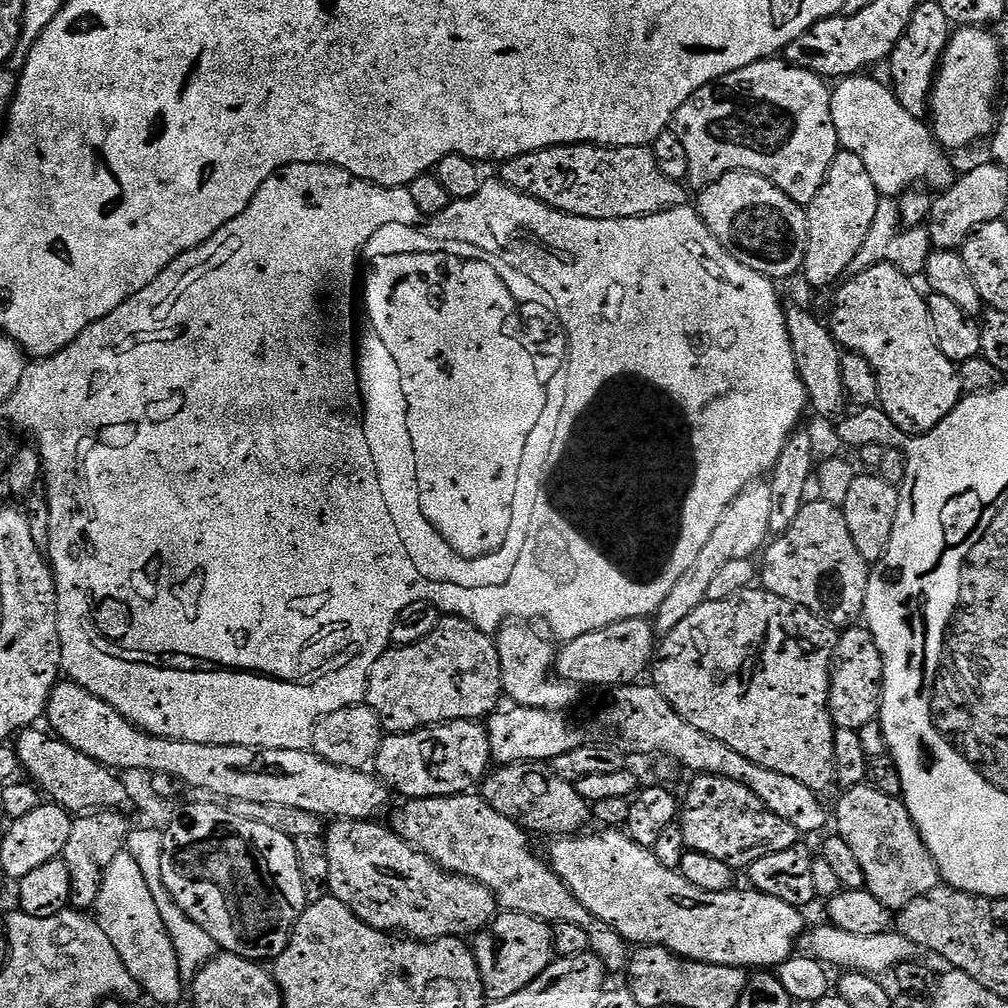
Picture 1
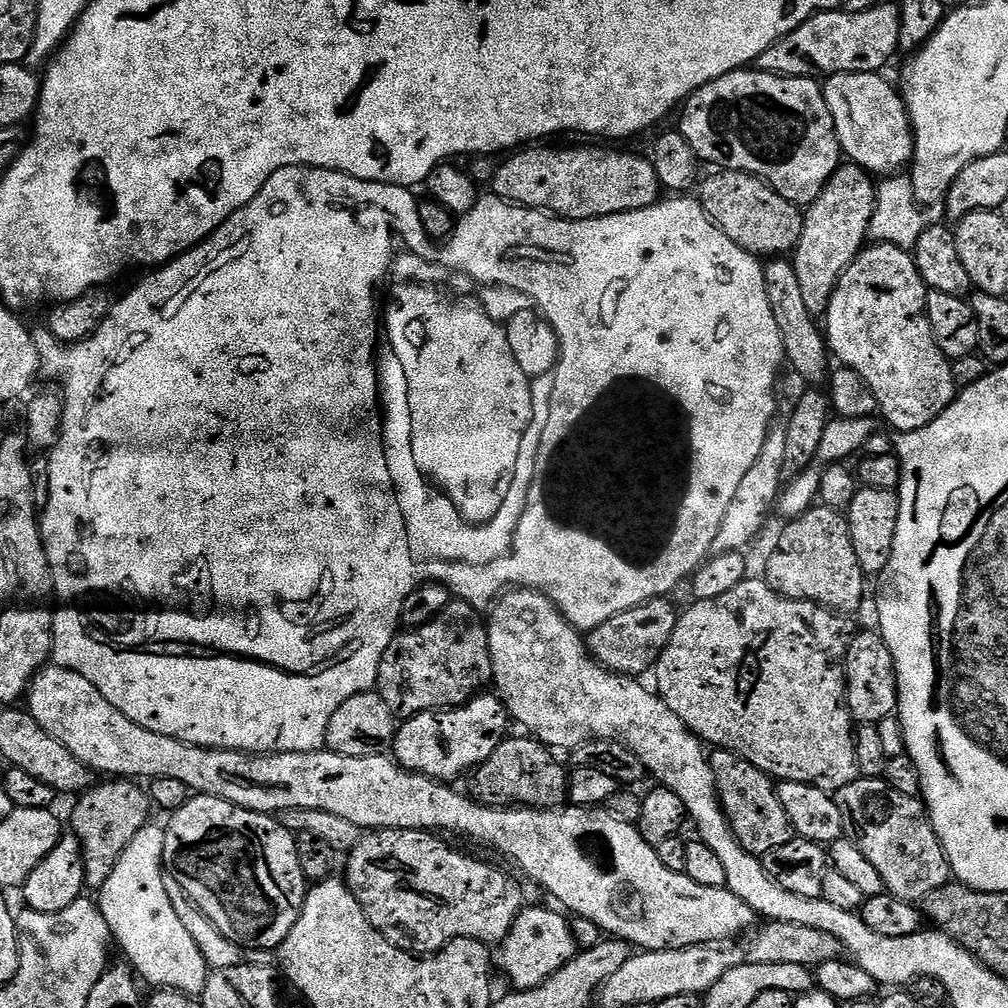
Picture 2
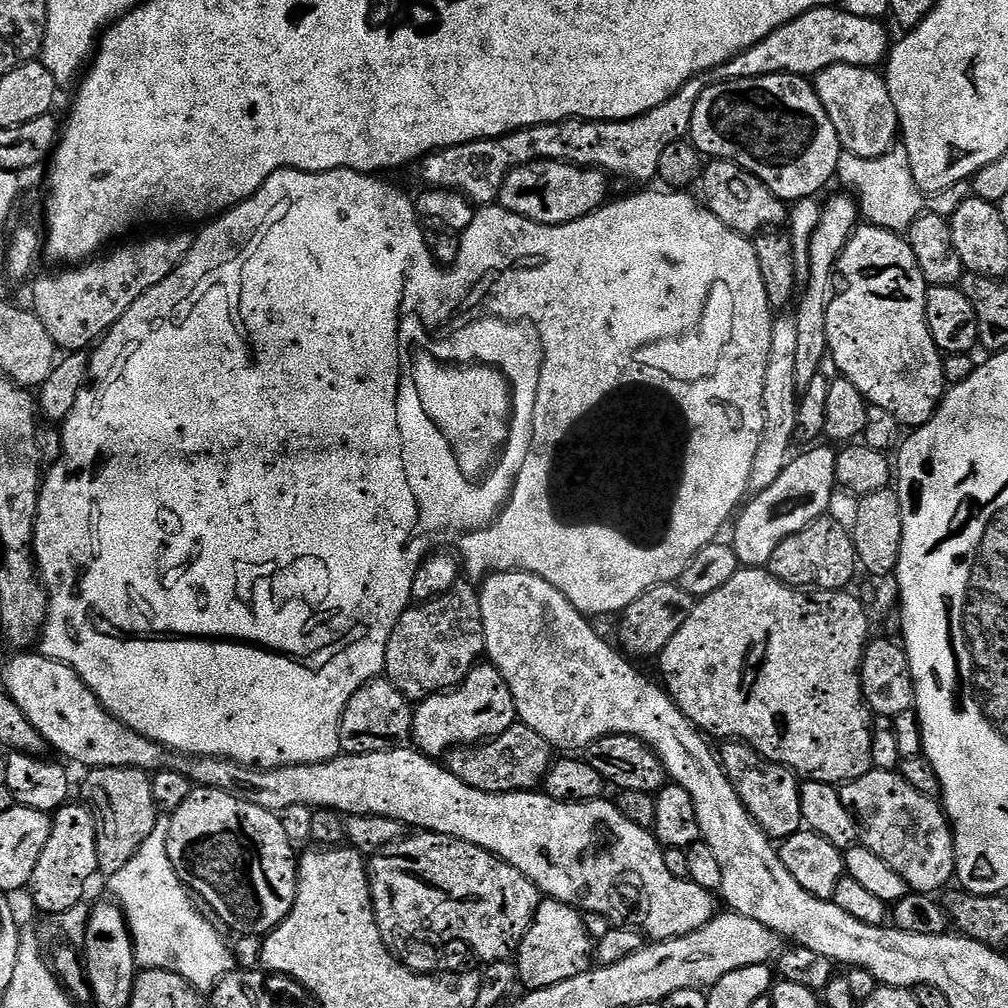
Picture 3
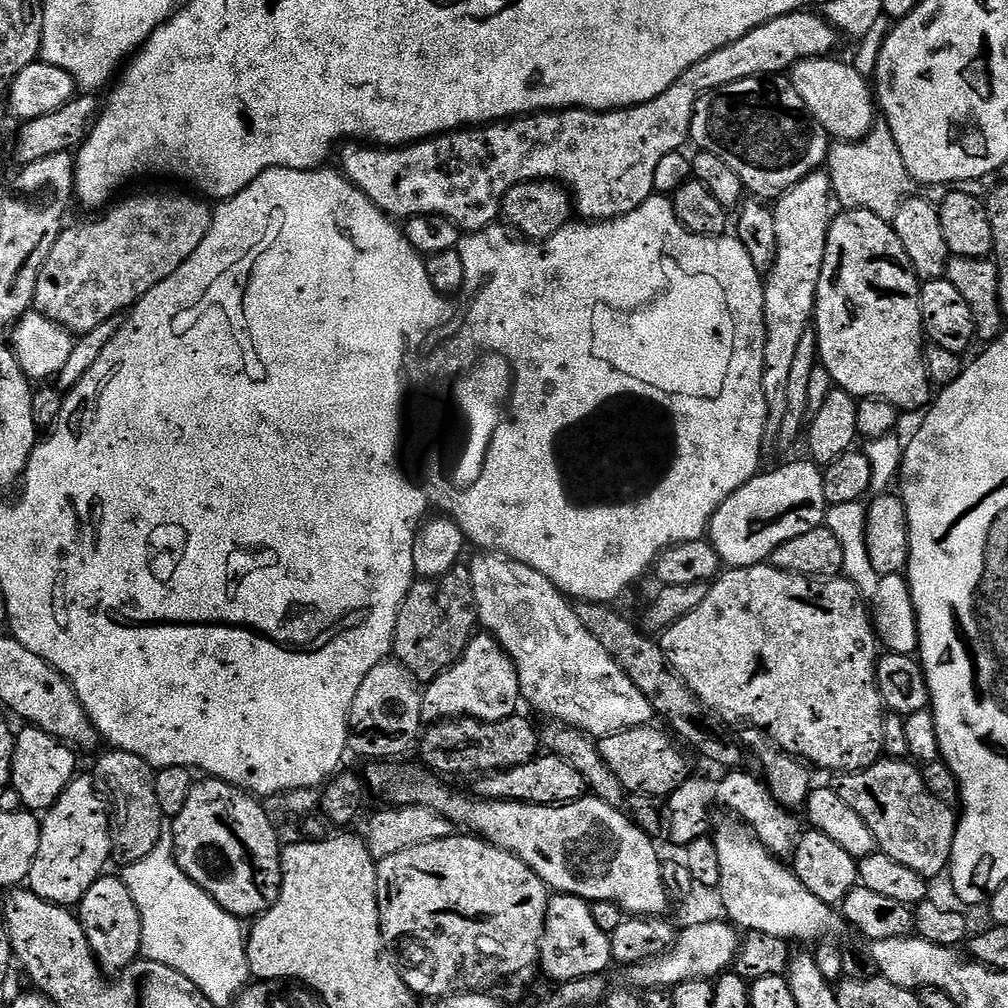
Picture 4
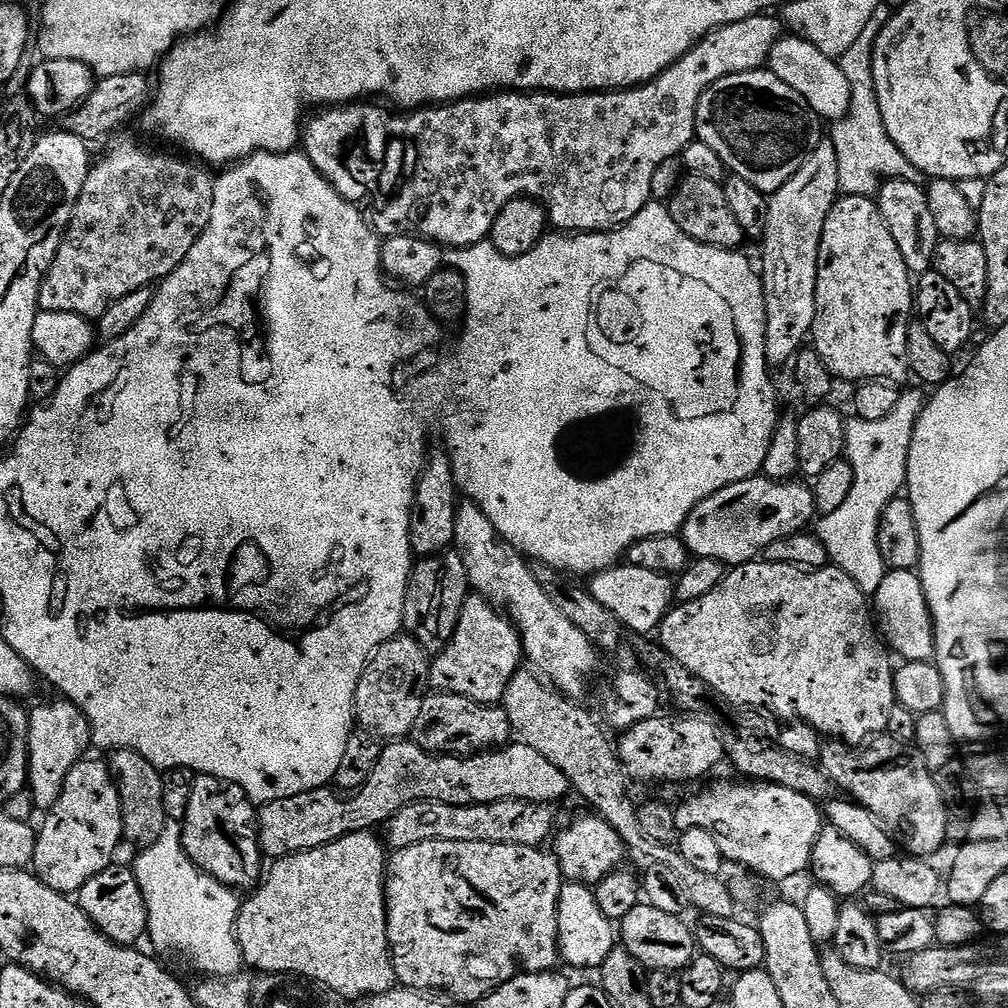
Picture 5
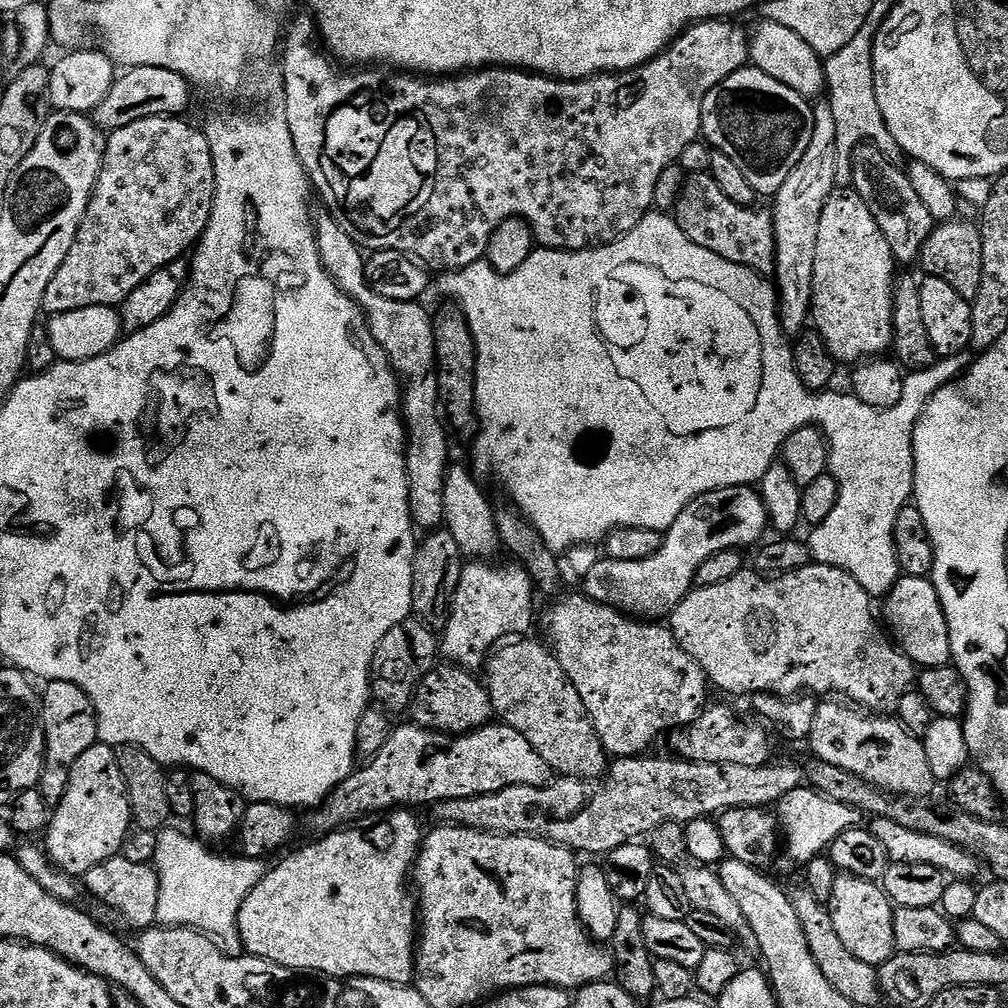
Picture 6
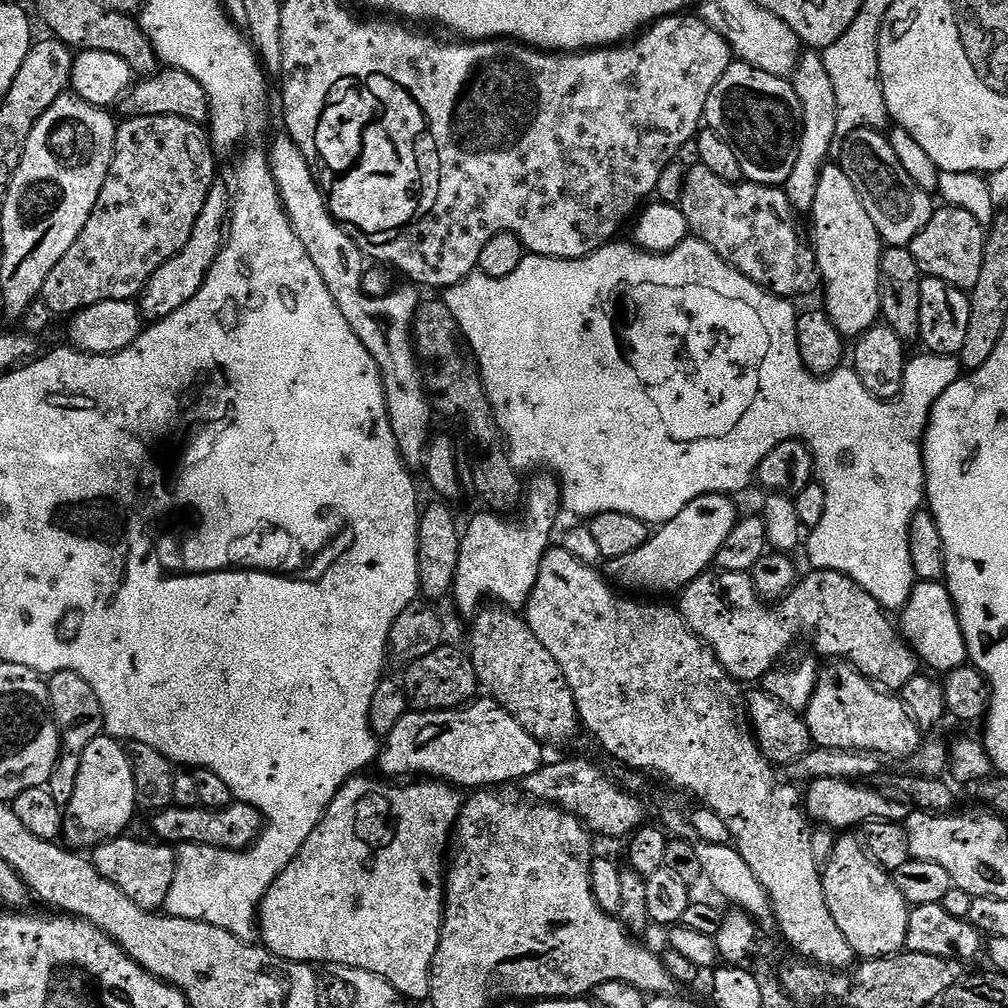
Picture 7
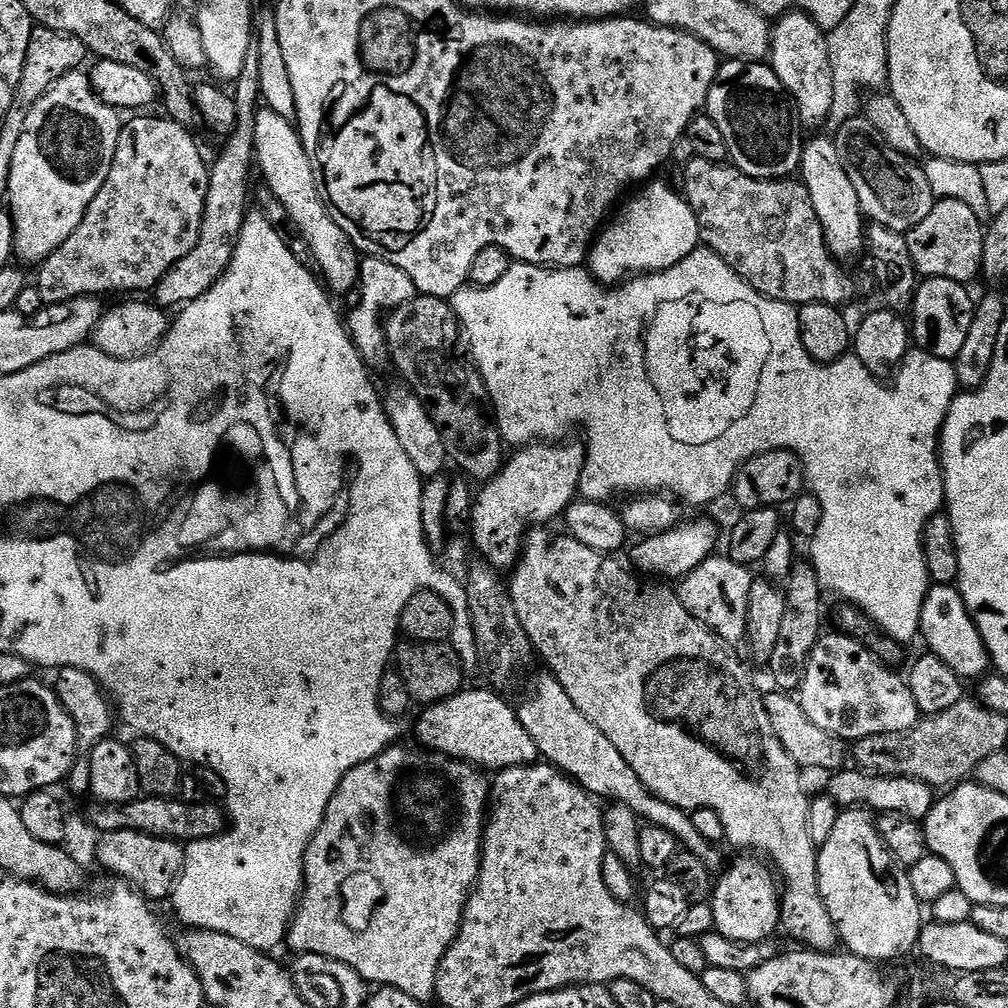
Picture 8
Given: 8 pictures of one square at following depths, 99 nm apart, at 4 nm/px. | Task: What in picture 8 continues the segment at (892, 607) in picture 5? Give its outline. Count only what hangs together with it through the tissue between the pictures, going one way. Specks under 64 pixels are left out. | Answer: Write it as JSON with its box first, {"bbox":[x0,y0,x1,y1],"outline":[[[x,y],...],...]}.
{"bbox":[920,585,989,679],"outline":[[[933,585],[924,599],[920,619],[921,639],[925,640],[931,655],[946,662],[960,679],[981,679],[989,669],[988,651],[978,633],[972,615],[966,610],[965,600],[955,585]]]}

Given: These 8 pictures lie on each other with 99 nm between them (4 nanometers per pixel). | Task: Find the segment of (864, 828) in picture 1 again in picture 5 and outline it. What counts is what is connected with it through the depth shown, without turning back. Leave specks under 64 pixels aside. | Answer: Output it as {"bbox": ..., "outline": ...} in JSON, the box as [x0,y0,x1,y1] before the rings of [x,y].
{"bbox":[818,734,950,858],"outline":[[[887,734],[878,736],[867,746],[860,746],[855,750],[846,744],[828,742],[821,747],[818,763],[845,797],[870,810],[874,818],[884,823],[889,833],[898,838],[899,847],[907,855],[932,858],[932,855],[947,842],[950,813],[946,802],[942,802],[942,794],[938,794],[935,775],[928,769],[926,762],[922,762],[922,754],[915,746],[898,742]]]}

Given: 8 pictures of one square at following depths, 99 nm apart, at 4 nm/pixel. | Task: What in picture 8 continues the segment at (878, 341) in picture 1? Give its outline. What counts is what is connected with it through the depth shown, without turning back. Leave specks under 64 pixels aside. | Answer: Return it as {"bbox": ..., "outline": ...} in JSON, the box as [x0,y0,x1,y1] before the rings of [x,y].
{"bbox":[798,139,866,258],"outline":[[[809,139],[804,145],[798,172],[810,194],[814,214],[818,214],[818,222],[822,222],[829,249],[840,258],[863,253],[866,248],[866,217],[860,209],[858,190],[854,190],[854,182],[850,182],[850,174],[846,174],[838,158],[835,143]]]}

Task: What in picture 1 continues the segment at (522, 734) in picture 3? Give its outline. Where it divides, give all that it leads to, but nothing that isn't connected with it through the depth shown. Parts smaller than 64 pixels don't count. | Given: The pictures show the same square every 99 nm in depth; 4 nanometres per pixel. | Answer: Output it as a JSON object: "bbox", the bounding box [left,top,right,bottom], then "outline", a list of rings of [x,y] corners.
{"bbox":[478,760,590,838],"outline":[[[523,760],[521,764],[493,767],[479,785],[478,792],[498,814],[510,818],[510,822],[529,834],[545,832],[548,838],[574,836],[590,820],[590,805],[578,794],[575,783],[558,778],[551,763],[543,760]]]}

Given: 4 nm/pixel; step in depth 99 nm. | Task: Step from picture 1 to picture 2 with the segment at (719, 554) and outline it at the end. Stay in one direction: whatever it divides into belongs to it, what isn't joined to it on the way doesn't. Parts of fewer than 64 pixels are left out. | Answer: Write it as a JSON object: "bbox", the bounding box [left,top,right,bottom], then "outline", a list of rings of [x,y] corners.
{"bbox":[712,371,810,552],"outline":[[[789,371],[779,381],[778,392],[782,399],[778,404],[778,415],[773,419],[772,426],[766,434],[766,442],[762,442],[762,451],[758,453],[758,459],[754,466],[746,470],[742,483],[738,490],[734,490],[734,498],[726,506],[726,514],[722,518],[722,526],[718,526],[718,535],[714,537],[712,552],[744,552],[747,544],[764,528],[764,515],[770,506],[777,503],[781,493],[782,466],[786,464],[786,426],[790,414],[794,414],[794,406],[802,398],[802,394],[808,392],[810,385],[802,379],[797,372]]]}

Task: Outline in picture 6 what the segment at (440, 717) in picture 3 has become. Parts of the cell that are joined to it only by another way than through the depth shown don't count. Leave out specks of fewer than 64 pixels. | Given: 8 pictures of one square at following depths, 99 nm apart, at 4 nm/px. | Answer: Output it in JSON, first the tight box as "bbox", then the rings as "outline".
{"bbox":[438,558,534,670],"outline":[[[476,558],[471,562],[465,563],[462,574],[458,578],[458,586],[452,592],[452,602],[447,609],[448,612],[448,625],[444,628],[444,636],[439,637],[438,648],[442,653],[443,659],[449,664],[459,664],[461,668],[469,670],[477,670],[476,668],[483,669],[489,656],[492,655],[497,644],[501,643],[505,638],[515,637],[517,634],[528,634],[532,628],[532,596],[534,597],[534,585],[530,574],[526,572],[519,562],[508,562],[512,564],[492,564],[496,562],[489,562],[484,558]]]}

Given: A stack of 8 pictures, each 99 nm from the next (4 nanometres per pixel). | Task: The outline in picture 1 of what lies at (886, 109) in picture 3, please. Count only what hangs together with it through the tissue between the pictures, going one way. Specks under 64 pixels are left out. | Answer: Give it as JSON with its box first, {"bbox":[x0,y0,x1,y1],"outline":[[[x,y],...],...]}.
{"bbox":[832,75,958,198],"outline":[[[871,75],[846,76],[837,83],[840,85],[832,88],[834,130],[838,130],[841,149],[862,158],[881,197],[899,198],[908,189],[915,189],[920,185],[932,190],[943,190],[951,186],[958,175],[957,169],[952,169],[952,164],[948,161],[949,153],[936,141],[931,127],[921,117],[910,114],[910,110],[906,110],[906,106],[898,102],[896,93],[885,81],[883,84],[882,81],[871,80],[868,76]]]}

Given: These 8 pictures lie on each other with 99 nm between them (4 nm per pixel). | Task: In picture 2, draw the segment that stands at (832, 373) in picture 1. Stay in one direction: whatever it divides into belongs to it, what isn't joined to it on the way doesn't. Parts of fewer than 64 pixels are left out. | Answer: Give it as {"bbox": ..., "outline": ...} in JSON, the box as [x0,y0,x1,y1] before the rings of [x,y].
{"bbox":[762,258,830,386],"outline":[[[772,258],[763,265],[762,279],[774,322],[778,322],[778,330],[784,336],[784,354],[791,371],[797,372],[810,386],[823,385],[830,376],[830,353],[825,333],[816,329],[817,321],[810,310],[806,310],[806,301],[802,299],[802,289],[798,286],[798,270],[794,270],[791,259]]]}

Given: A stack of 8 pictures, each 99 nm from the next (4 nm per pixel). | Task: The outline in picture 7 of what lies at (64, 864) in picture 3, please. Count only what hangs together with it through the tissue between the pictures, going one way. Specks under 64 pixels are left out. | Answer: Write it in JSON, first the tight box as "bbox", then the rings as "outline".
{"bbox":[66,734,138,846],"outline":[[[102,734],[82,750],[82,762],[78,762],[78,778],[74,785],[74,798],[66,805],[66,816],[76,827],[76,832],[89,846],[105,844],[107,840],[123,837],[132,820],[132,815],[138,812],[136,803],[136,787],[134,786],[133,757],[129,756],[128,749],[116,737]]]}

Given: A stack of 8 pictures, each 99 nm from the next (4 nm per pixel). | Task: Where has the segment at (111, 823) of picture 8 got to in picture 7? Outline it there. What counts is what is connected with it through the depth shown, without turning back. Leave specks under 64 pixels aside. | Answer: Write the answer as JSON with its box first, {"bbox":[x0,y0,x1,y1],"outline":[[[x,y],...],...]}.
{"bbox":[151,802,262,854],"outline":[[[233,802],[224,808],[163,808],[160,812],[151,813],[152,832],[157,841],[169,846],[210,846],[219,848],[221,853],[233,854],[252,847],[262,831],[262,817],[256,808],[249,804]]]}

